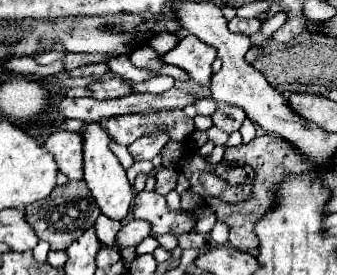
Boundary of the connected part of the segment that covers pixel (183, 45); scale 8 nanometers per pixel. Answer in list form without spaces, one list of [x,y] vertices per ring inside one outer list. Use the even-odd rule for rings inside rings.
[[[193,35],[183,37],[169,53],[161,55],[163,63],[181,67],[183,71],[187,71],[191,75],[191,79],[199,85],[209,85],[209,79],[212,75],[212,56],[214,49],[199,41]]]

